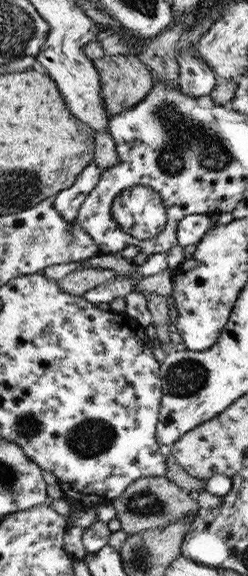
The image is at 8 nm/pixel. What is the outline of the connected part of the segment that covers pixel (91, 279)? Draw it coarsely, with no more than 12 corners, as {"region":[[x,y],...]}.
{"region":[[87,267],[69,273],[57,284],[82,296],[110,283],[113,269]]}

